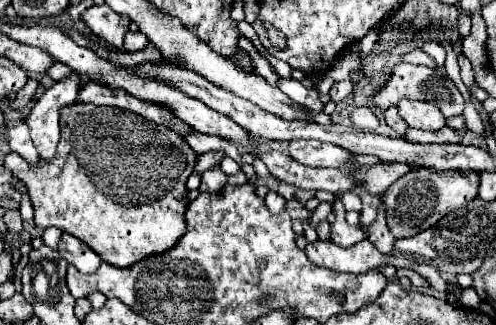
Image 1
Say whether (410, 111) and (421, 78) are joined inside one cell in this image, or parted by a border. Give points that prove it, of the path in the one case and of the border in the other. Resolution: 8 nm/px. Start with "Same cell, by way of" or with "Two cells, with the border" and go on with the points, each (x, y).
Two cells, with the border (397, 106), (398, 102), (400, 102), (400, 100), (403, 99), (431, 102), (442, 111), (442, 114), (445, 116), (446, 119)

